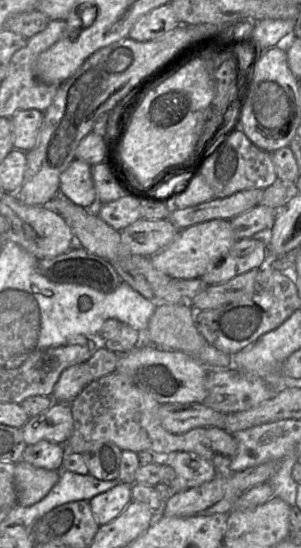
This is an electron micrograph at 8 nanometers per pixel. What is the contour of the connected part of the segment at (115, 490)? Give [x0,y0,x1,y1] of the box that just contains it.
[89,483,132,526]

